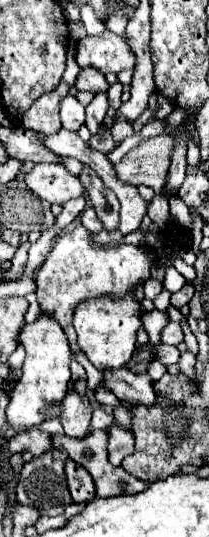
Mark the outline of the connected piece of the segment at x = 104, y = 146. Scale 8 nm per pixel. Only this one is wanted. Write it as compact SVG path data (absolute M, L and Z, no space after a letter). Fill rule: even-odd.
M105 130L105 136L103 136L101 140L99 140L97 136L91 136L89 144L91 144L91 148L95 148L95 150L99 150L99 152L103 152L103 154L109 154L109 152L113 152L113 150L117 148L117 142L113 140L111 130Z

